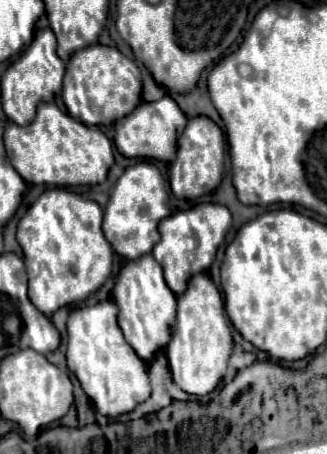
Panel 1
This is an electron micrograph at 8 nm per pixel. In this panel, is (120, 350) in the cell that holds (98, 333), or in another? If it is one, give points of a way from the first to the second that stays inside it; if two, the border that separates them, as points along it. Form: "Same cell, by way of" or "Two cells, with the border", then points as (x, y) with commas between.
Same cell, by way of (107, 350)

